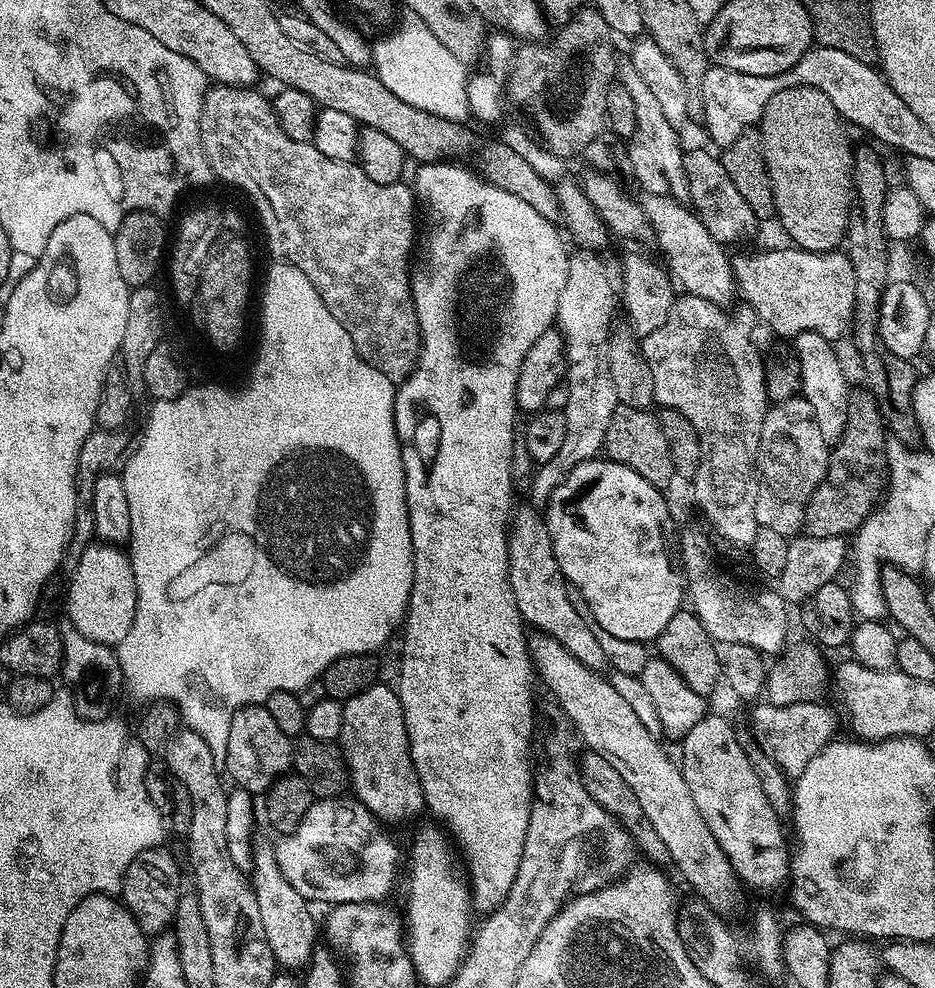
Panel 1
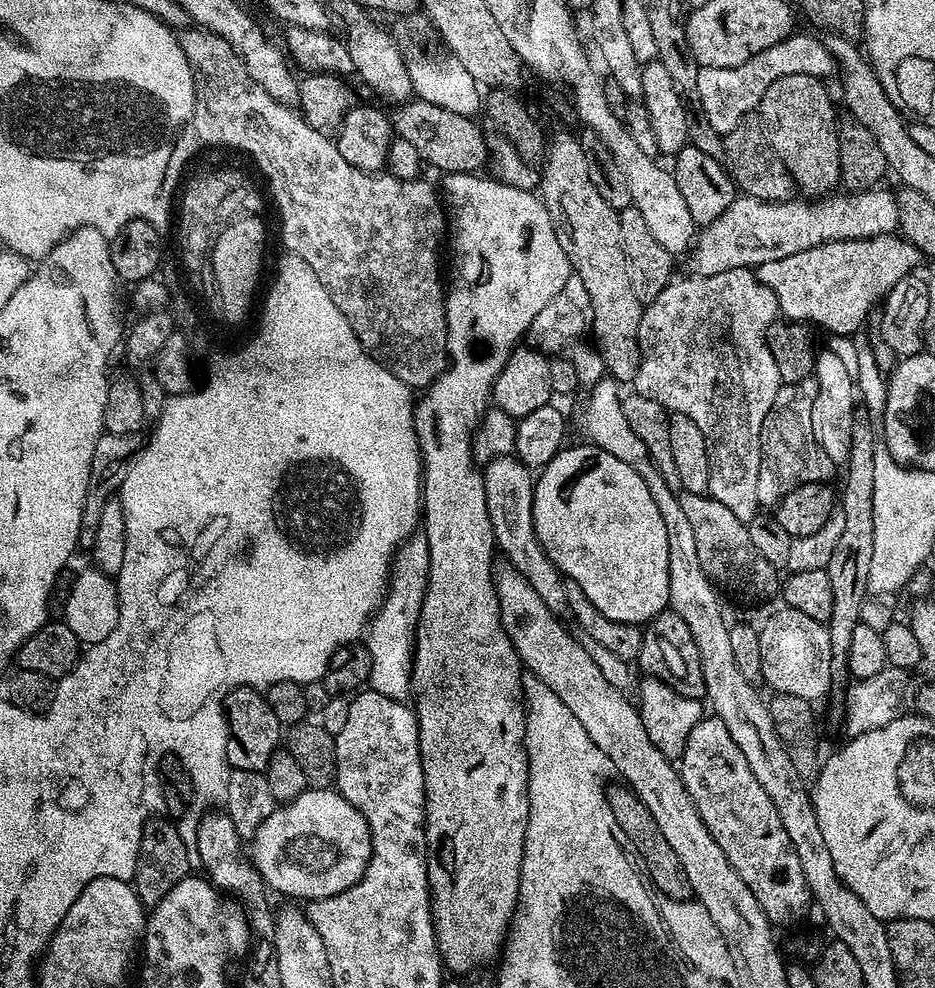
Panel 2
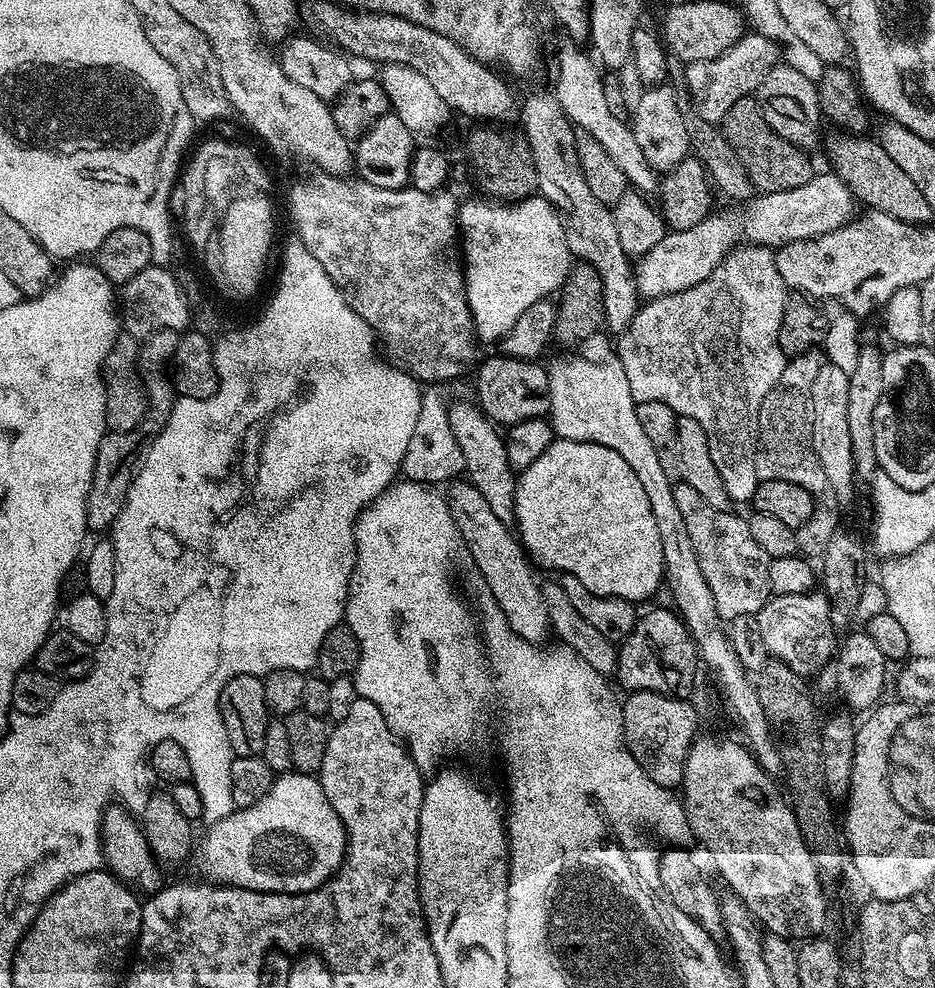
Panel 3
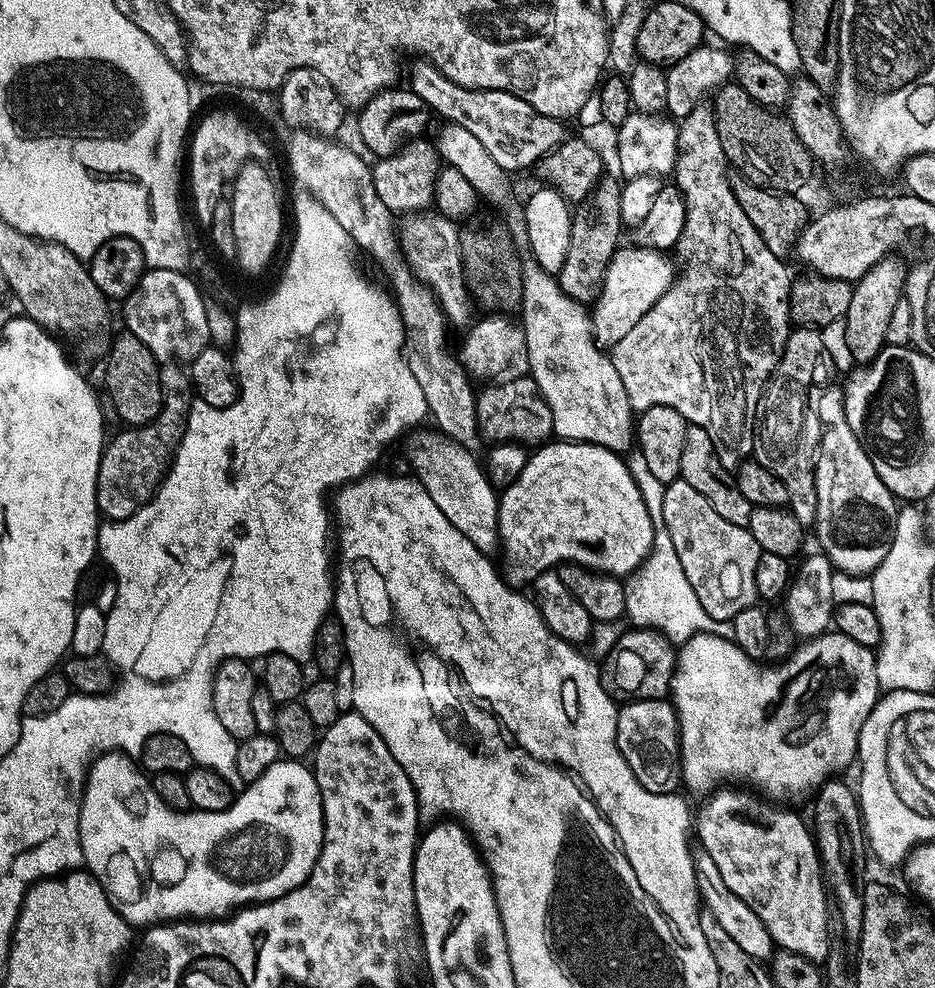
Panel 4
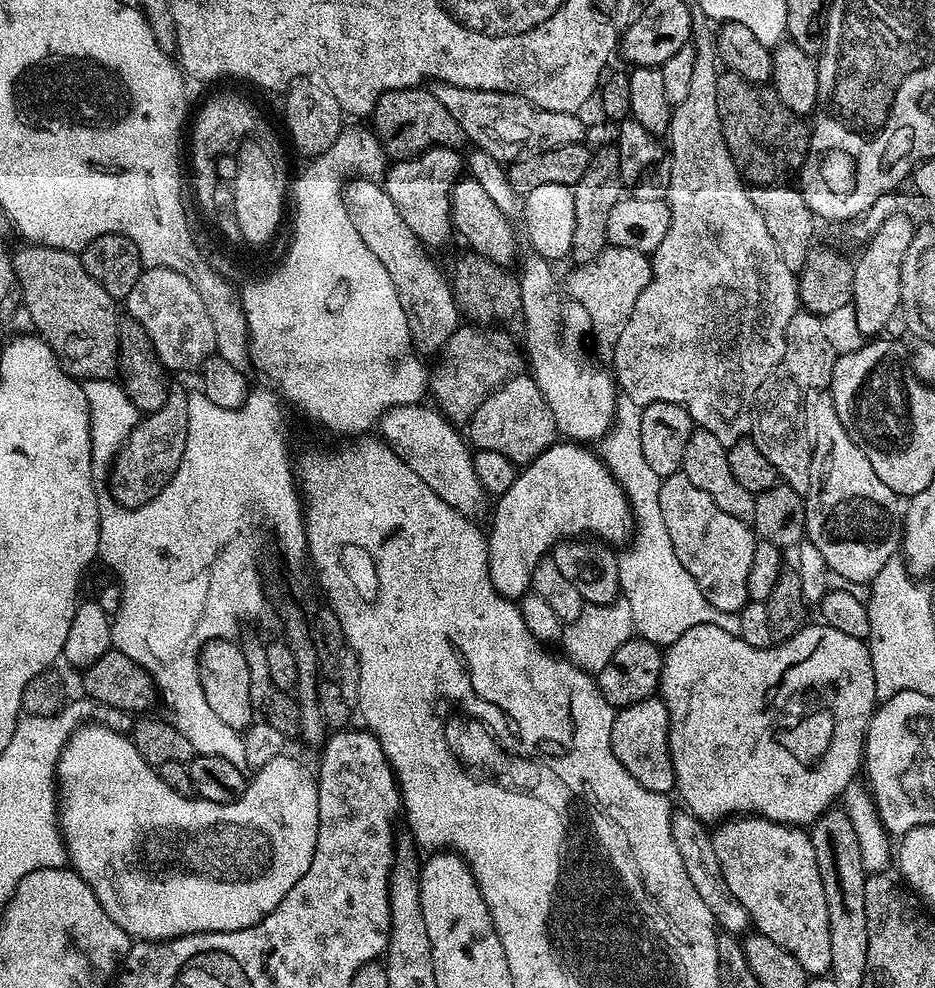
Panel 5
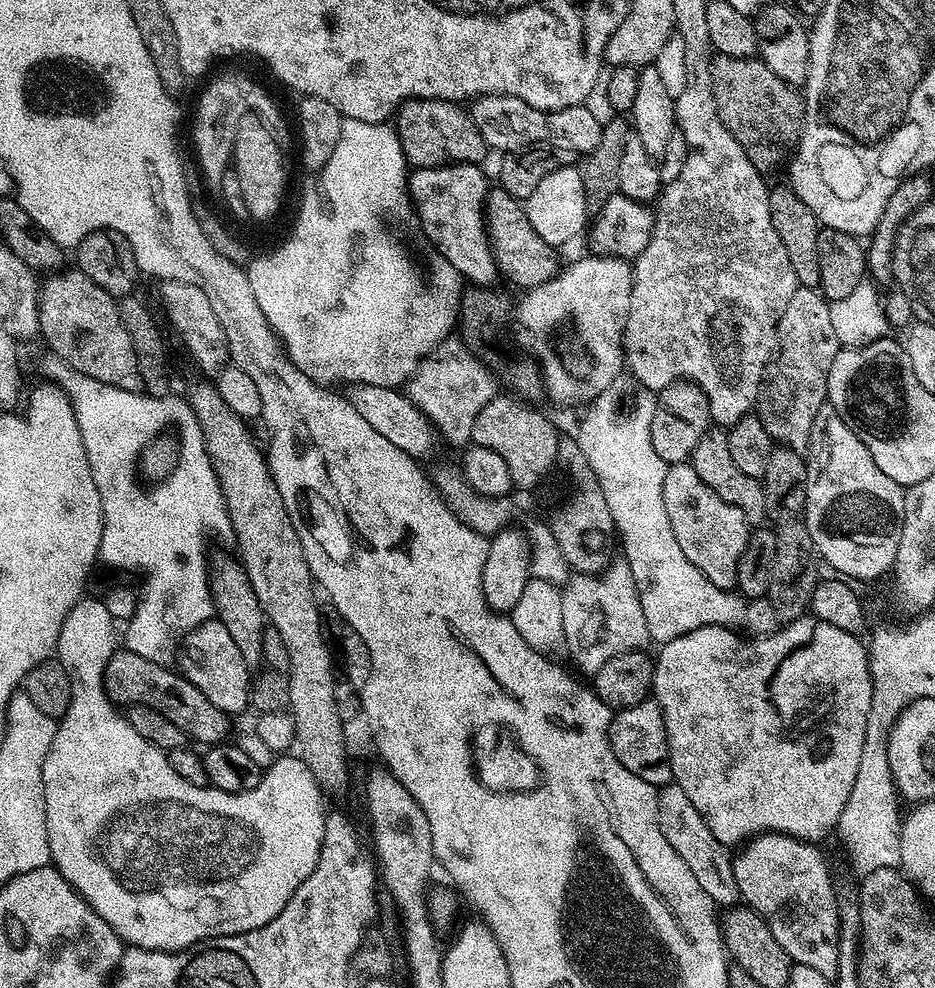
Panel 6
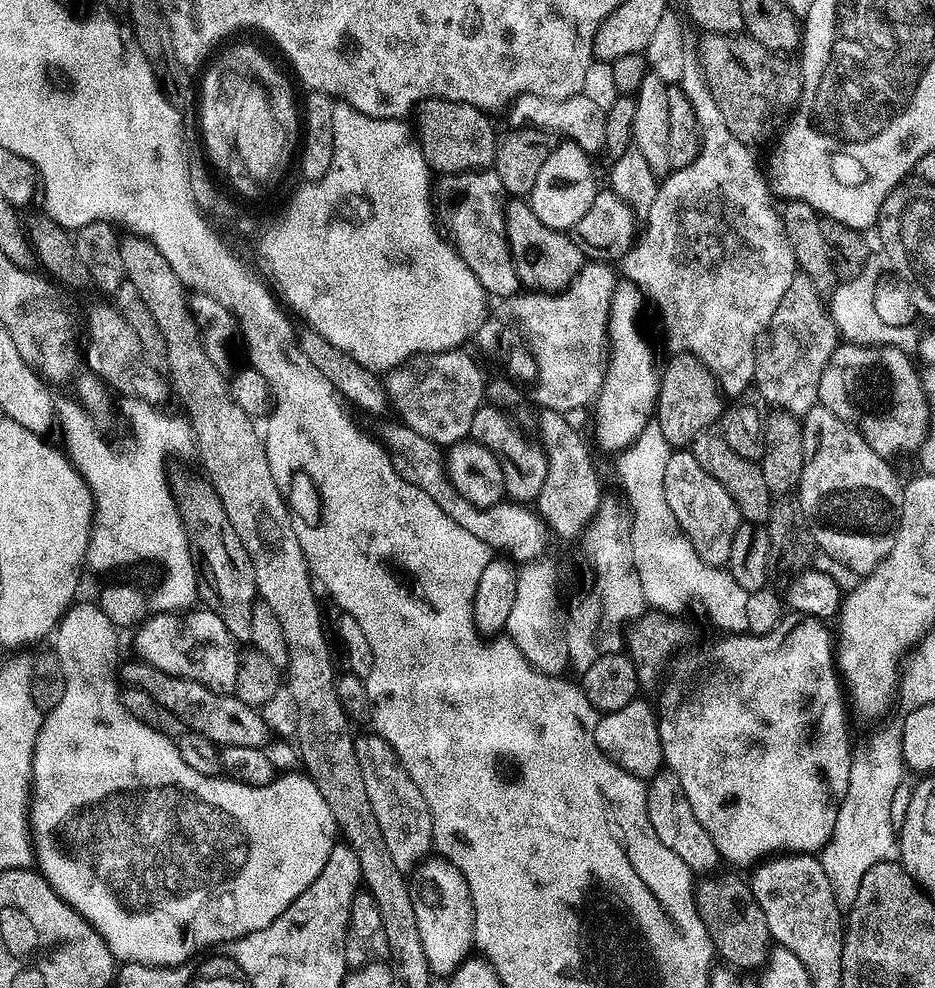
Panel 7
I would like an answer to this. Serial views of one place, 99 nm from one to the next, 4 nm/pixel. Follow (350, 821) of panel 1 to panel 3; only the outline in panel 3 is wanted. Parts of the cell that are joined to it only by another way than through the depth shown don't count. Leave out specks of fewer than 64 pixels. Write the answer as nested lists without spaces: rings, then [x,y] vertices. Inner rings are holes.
[[[295,770],[277,775],[270,790],[266,790],[262,798],[258,798],[250,806],[237,808],[229,816],[222,818],[222,822],[211,825],[207,831],[204,841],[200,844],[200,860],[208,871],[207,879],[218,884],[227,884],[229,888],[245,888],[255,892],[303,894],[322,886],[340,869],[348,841],[342,826],[342,818],[334,814],[334,806],[330,806],[326,790],[322,790],[319,779],[315,775]],[[280,826],[290,826],[292,830],[300,828],[302,836],[308,840],[312,848],[250,848],[256,834]]]

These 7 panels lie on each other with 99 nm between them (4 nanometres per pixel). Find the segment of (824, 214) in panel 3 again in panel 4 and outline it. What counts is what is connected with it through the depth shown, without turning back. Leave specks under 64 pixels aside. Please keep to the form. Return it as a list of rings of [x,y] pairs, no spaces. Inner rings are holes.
[[[620,246],[612,256],[600,284],[600,295],[591,309],[590,315],[596,333],[596,342],[601,346],[617,344],[627,331],[642,319],[642,314],[666,294],[666,290],[674,283],[672,264],[663,251],[655,248],[625,248]]]

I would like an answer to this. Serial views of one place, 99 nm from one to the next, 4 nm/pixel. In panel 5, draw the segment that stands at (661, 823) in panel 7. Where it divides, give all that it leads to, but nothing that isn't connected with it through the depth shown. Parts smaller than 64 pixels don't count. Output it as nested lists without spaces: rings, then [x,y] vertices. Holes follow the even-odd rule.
[[[678,810],[672,815],[671,834],[678,847],[678,854],[682,854],[682,866],[686,866],[686,874],[690,874],[690,882],[694,882],[694,890],[698,890],[702,902],[710,906],[713,921],[723,931],[733,934],[747,933],[750,928],[748,911],[746,906],[742,906],[742,902],[738,902],[738,898],[734,898],[734,894],[730,894],[730,886],[726,886],[726,878],[722,878],[722,866],[718,862],[718,854],[714,854],[709,827],[691,812]]]

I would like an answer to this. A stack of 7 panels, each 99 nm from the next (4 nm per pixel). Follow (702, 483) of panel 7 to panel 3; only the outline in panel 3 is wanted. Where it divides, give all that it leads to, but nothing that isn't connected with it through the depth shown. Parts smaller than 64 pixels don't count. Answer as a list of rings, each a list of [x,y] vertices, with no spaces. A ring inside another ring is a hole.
[[[683,482],[673,483],[674,502],[686,522],[686,534],[694,542],[694,554],[698,554],[698,566],[710,594],[714,596],[714,606],[721,621],[731,622],[739,616],[755,616],[766,606],[773,595],[770,586],[769,557],[762,547],[754,542],[750,526],[744,516],[735,516],[732,510],[715,508],[694,490],[694,486]]]

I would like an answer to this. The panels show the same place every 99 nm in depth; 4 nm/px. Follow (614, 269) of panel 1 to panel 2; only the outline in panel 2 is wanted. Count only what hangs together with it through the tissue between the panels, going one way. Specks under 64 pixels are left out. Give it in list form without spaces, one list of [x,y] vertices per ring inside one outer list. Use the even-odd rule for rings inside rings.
[[[575,274],[568,277],[566,286],[558,290],[546,307],[538,313],[538,318],[530,322],[526,333],[526,340],[531,347],[545,354],[559,354],[561,357],[568,357],[577,370],[577,376],[581,385],[591,386],[605,379],[606,369],[604,359],[599,352],[595,351],[591,343],[588,344],[580,335],[589,331],[592,323],[592,307],[590,306],[590,294],[586,294],[586,286],[582,286],[582,278]]]

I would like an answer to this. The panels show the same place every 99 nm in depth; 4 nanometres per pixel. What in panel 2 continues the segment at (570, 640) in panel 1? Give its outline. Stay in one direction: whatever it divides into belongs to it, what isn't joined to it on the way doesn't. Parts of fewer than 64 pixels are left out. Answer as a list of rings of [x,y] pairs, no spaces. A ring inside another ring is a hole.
[[[493,455],[488,465],[483,465],[484,489],[486,490],[486,510],[490,514],[490,526],[496,539],[496,547],[503,559],[534,586],[538,598],[557,614],[568,612],[568,603],[564,597],[565,577],[554,566],[546,554],[538,534],[534,530],[534,472],[527,468],[515,455]]]

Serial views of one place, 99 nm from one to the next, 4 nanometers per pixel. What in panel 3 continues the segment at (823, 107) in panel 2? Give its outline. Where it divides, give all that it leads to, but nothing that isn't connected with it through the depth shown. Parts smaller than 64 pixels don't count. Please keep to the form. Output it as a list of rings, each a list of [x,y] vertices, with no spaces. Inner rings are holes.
[[[780,62],[762,78],[759,88],[754,93],[760,102],[760,109],[766,122],[770,122],[773,130],[782,138],[786,138],[786,142],[805,150],[812,150],[812,147],[816,143],[817,147],[822,140],[819,128],[822,113],[816,85],[817,81],[806,78],[806,74],[798,74],[798,70]]]

